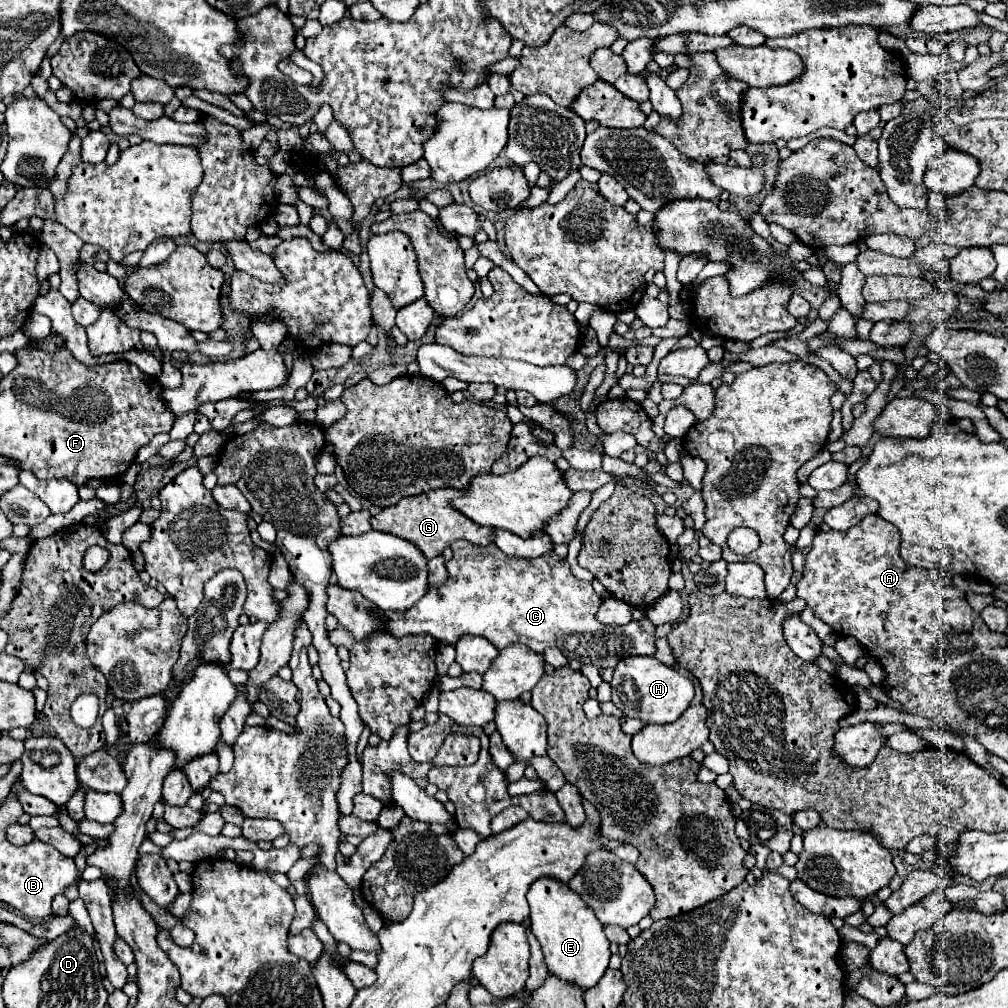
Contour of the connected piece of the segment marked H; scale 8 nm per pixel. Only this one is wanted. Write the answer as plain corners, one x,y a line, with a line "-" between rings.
629,656
617,662
611,684
611,702
627,718
639,718
645,724
675,722
693,700
693,682
675,668
661,664
655,656

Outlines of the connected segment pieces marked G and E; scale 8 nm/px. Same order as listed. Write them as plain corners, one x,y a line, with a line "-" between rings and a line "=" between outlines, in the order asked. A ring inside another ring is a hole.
443,488
443,490
429,490
429,492
419,494
419,496
407,496
399,504
387,506
379,514
371,516
371,526
377,532
387,532
387,534
405,538
407,542
415,544
423,552
423,556
427,556
429,560
439,556
443,552
443,548
451,546
455,540
461,540
461,538
471,542
471,544
477,544
477,546
491,544
493,542
493,528
479,526
449,506
449,500
457,498
459,494
461,494
461,490
=
545,878
535,880
527,892
527,902
531,906
531,932
537,936
541,950
545,954
545,964
549,972
561,980
573,982
583,990
595,986
609,966
609,940
605,938
603,924
597,920
595,912
587,908
577,892
559,880

